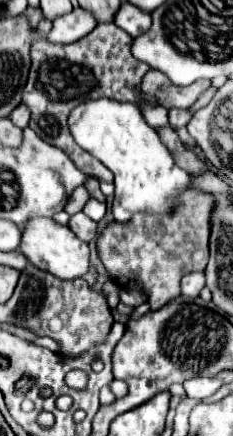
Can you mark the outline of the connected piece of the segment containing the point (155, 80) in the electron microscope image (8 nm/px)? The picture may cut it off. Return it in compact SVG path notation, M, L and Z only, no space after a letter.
M151 69L143 77L141 87L143 87L143 91L153 93L157 97L157 103L163 105L163 107L167 107L167 109L173 109L173 107L189 109L197 101L197 97L211 87L211 81L199 79L199 81L195 81L189 87L177 87L161 71Z

